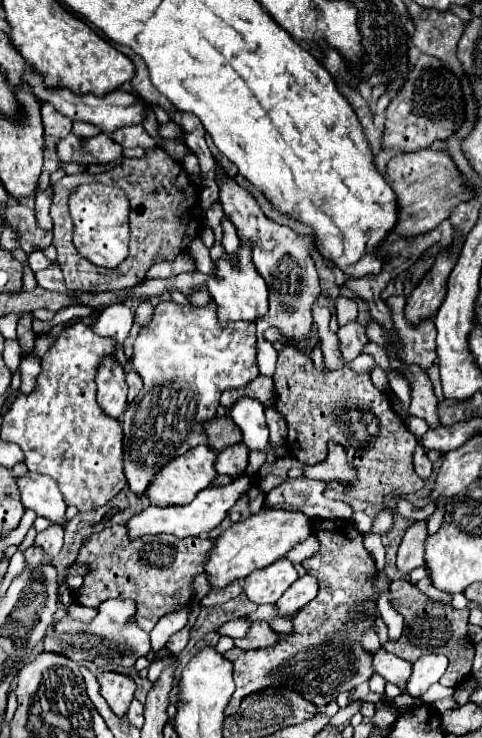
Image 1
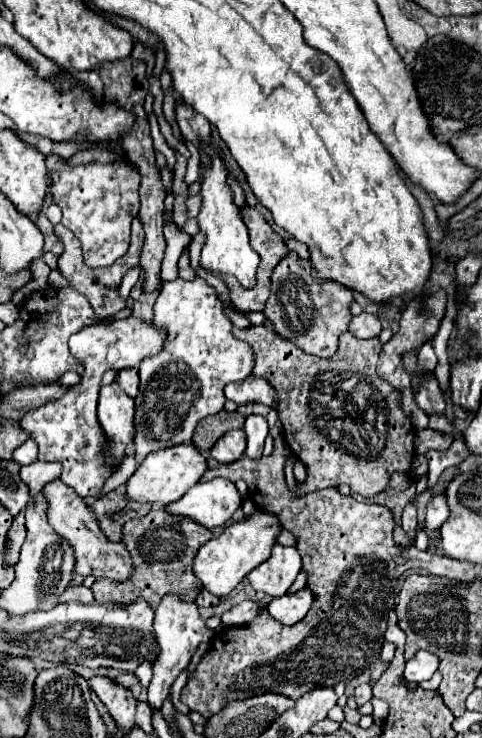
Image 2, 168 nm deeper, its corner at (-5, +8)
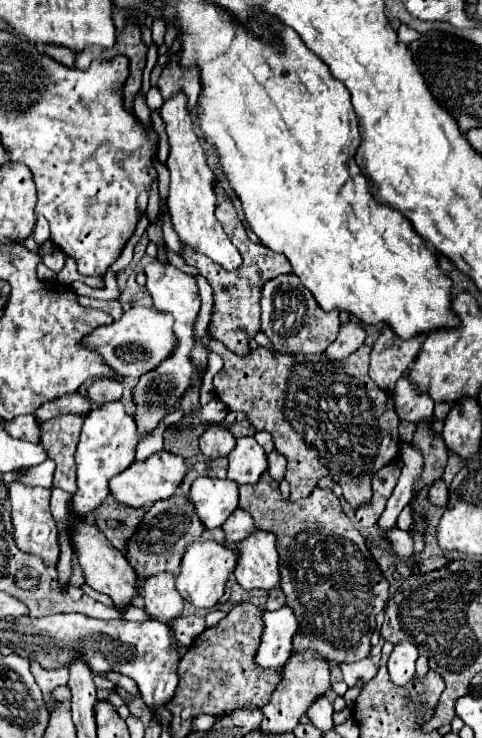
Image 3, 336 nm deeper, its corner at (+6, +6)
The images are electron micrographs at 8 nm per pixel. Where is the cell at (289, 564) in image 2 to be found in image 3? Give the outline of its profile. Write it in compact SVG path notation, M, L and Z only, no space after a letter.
M253 531L235 543L239 553L235 565L235 579L243 589L273 589L279 585L279 555L273 533Z

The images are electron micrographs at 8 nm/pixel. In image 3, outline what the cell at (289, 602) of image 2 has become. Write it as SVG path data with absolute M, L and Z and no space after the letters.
M285 605L275 611L263 613L265 629L261 645L255 655L255 665L261 669L281 669L293 653L293 635L297 631L297 619Z

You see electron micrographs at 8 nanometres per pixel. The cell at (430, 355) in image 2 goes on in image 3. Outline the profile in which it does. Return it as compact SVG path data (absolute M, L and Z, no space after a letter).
M405 375L397 381L393 401L399 419L411 423L429 423L433 417L433 399L429 399L429 395L417 395L417 391L409 387L409 379L405 379Z

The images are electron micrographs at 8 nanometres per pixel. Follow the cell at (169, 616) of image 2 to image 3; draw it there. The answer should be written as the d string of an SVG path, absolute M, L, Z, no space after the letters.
M167 571L151 575L143 583L143 599L145 611L163 623L169 623L171 617L179 617L183 611L183 599L175 591L175 575Z

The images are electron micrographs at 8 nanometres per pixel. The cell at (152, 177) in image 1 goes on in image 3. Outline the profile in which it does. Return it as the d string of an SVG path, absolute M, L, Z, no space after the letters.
M77 297L79 303L83 307L93 307L93 309L99 309L99 311L105 311L109 313L113 319L119 319L123 315L123 307L121 303L117 301L97 301L97 299L89 299L89 297Z

